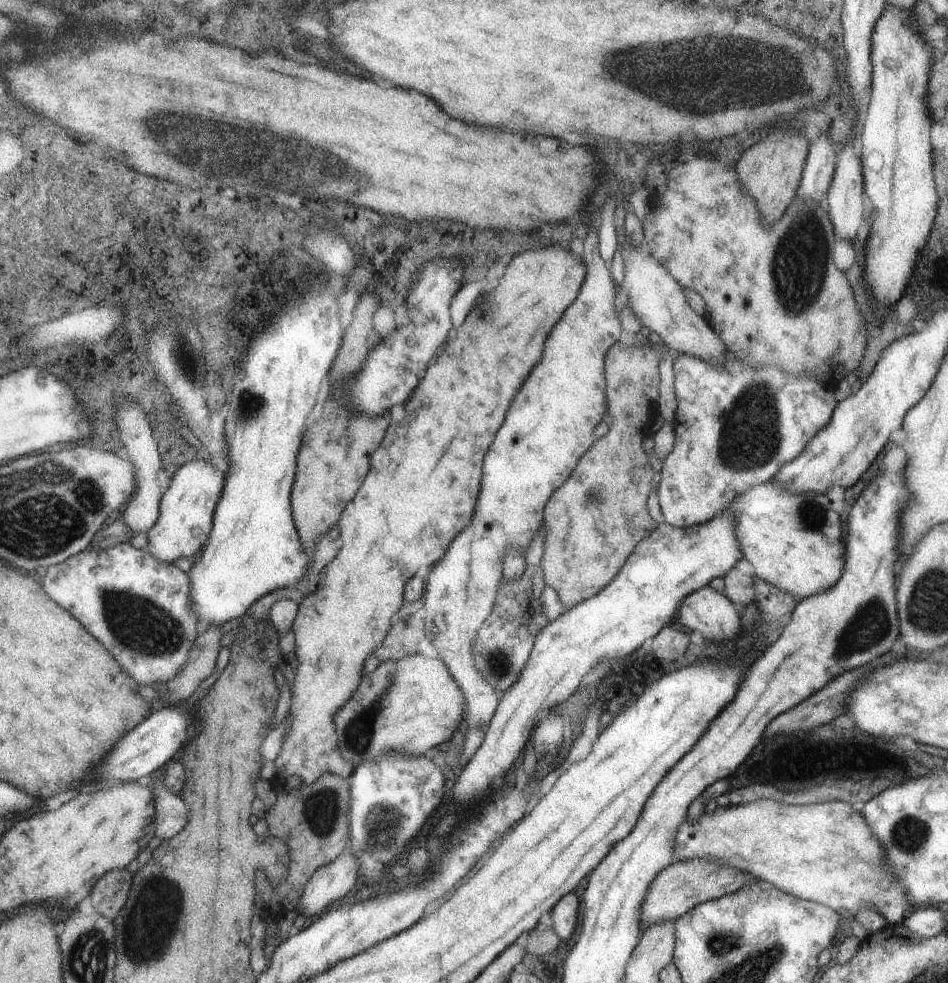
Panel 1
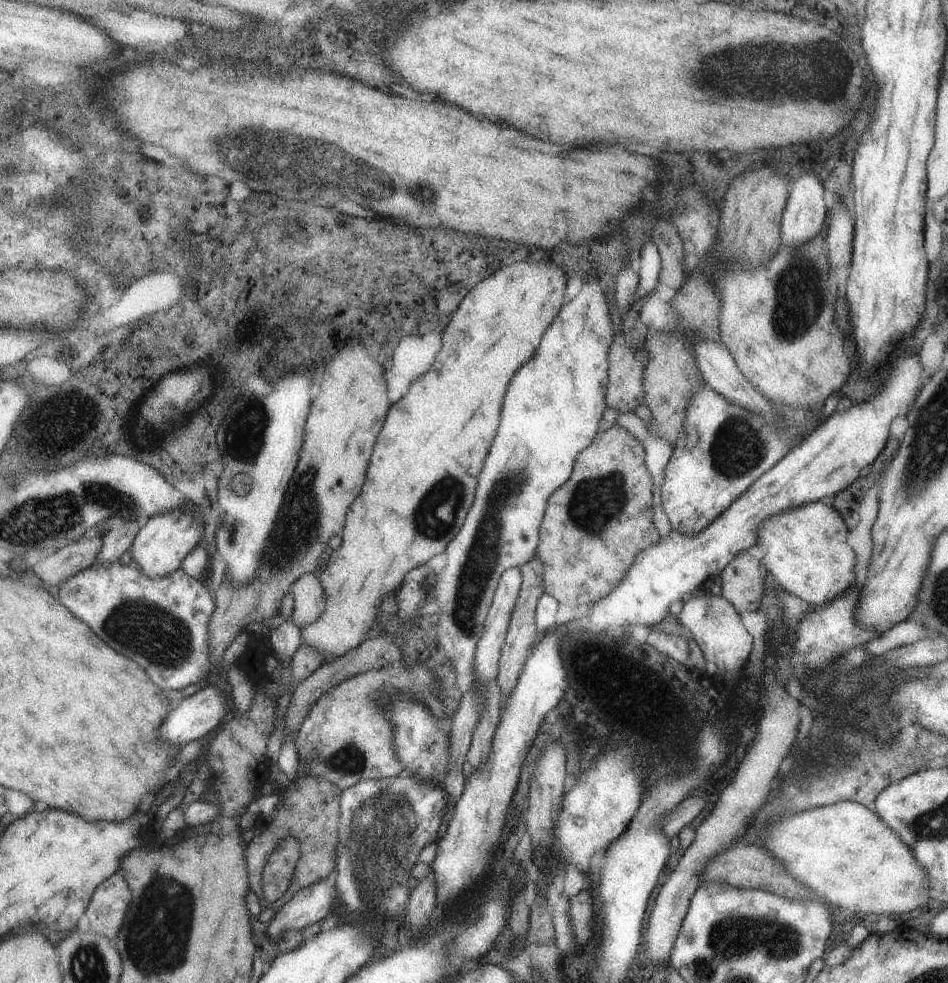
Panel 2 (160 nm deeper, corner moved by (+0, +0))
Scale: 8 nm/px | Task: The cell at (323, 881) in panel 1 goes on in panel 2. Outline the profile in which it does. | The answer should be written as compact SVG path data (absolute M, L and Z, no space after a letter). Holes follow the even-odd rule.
M332 877L303 887L279 910L275 910L274 918L268 922L267 938L271 942L276 942L285 930L300 931L301 928L319 922L337 898Z

